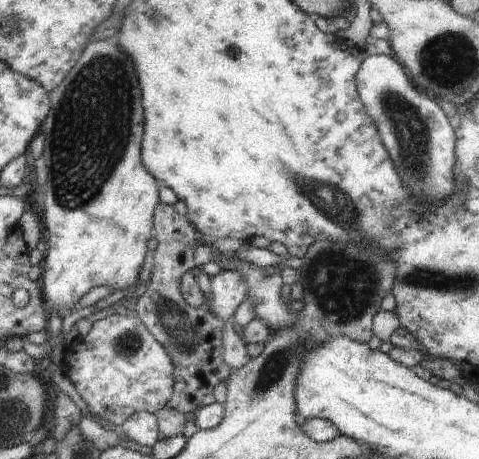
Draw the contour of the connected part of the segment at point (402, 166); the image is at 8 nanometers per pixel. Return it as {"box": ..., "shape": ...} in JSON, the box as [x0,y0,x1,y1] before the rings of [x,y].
{"box":[356,54,456,203],"shape":[[[384,54],[367,55],[362,60],[356,73],[356,89],[412,195],[428,203],[450,195],[454,189],[456,135],[435,97],[418,93],[405,67],[393,55]]]}

